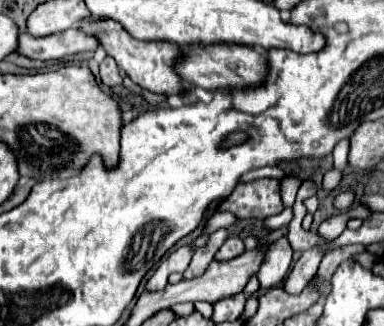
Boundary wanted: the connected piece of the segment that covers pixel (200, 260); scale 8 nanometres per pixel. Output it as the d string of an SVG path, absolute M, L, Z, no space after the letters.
M219 229L219 231L215 231L215 233L209 237L207 245L201 247L201 249L197 249L197 253L193 255L193 259L191 259L189 267L187 267L187 271L183 273L185 279L193 279L193 277L203 275L205 269L209 267L209 263L213 261L215 253L217 253L219 247L223 245L225 239L227 239L227 229Z

